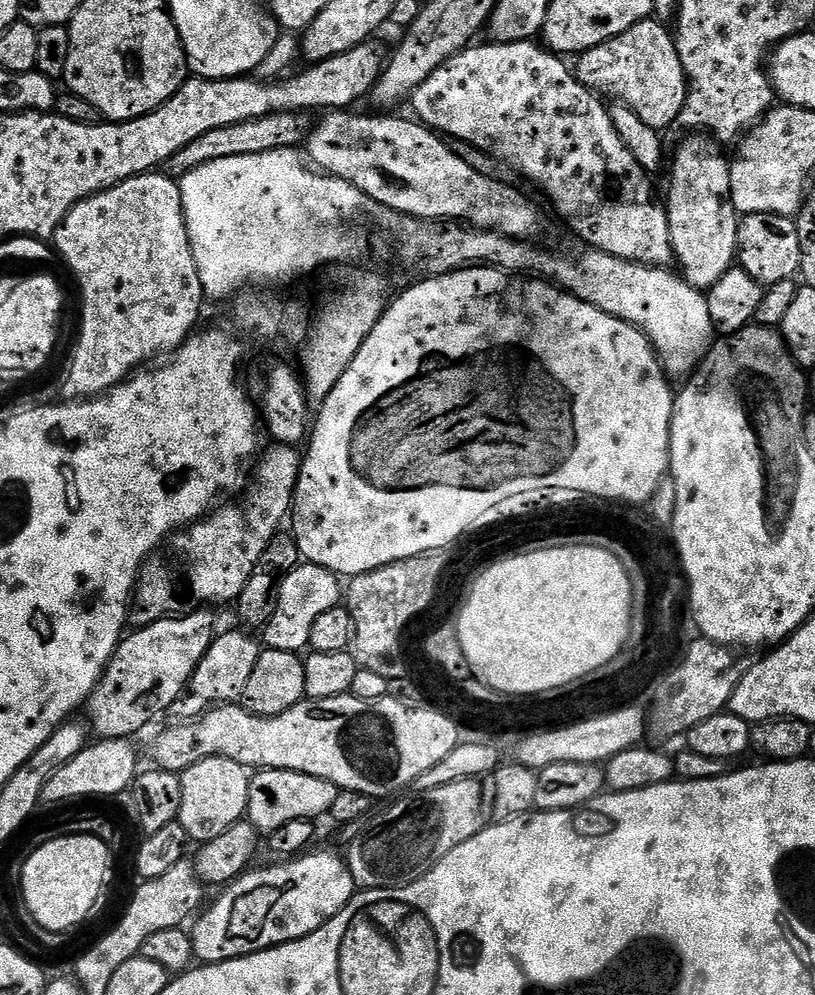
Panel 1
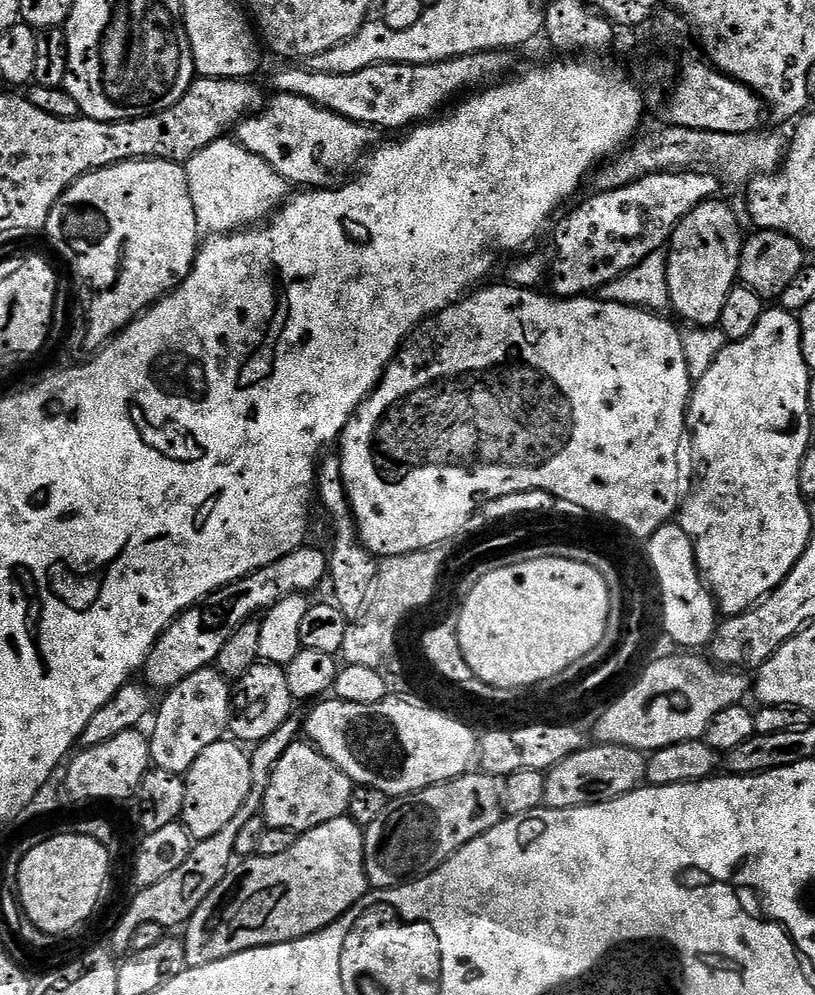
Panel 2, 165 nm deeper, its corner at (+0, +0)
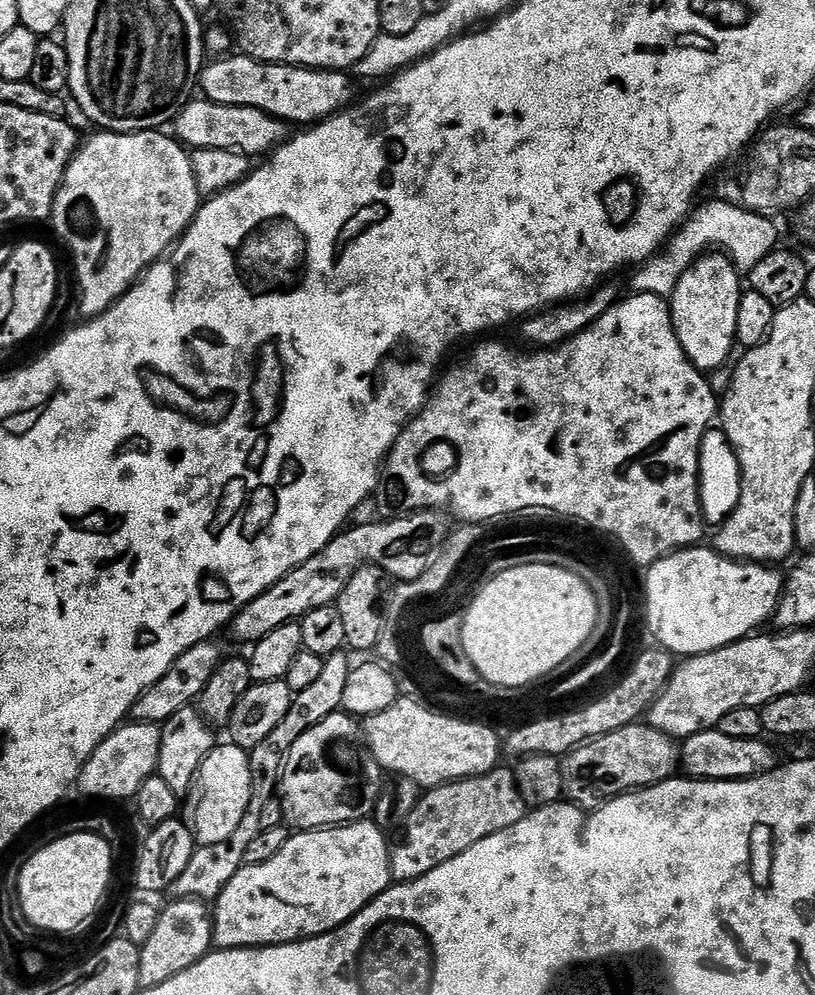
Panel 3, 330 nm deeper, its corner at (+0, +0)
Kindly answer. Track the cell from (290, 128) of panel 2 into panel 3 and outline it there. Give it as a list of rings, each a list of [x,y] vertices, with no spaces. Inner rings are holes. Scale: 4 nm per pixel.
[[[207,98],[189,100],[188,105],[176,115],[175,128],[175,139],[189,149],[230,150],[249,158],[267,157],[273,148],[280,147],[290,136],[290,128],[285,121],[262,110],[254,110],[250,106],[222,106]]]

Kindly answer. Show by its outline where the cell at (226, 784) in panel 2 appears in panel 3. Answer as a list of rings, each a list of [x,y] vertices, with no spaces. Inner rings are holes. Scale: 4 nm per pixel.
[[[231,742],[217,743],[215,748],[202,762],[198,777],[201,788],[200,801],[196,804],[196,813],[190,819],[194,839],[199,846],[214,846],[226,842],[234,830],[238,830],[246,810],[250,810],[252,797],[252,775],[250,774],[250,752]]]

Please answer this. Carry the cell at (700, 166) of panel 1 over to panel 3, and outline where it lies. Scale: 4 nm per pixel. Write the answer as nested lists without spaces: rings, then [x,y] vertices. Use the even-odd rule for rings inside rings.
[[[705,254],[697,258],[694,266],[678,278],[678,286],[670,297],[672,325],[678,334],[678,342],[682,342],[686,358],[690,358],[693,366],[705,374],[711,374],[726,364],[731,348],[737,343],[742,276],[735,263],[724,256],[727,255]]]

